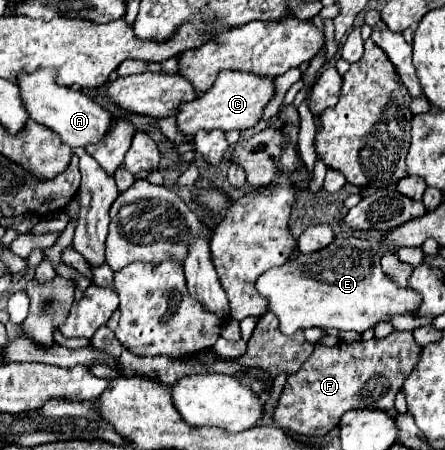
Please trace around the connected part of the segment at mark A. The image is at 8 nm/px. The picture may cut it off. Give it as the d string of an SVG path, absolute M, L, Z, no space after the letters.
M52 69L34 71L30 75L20 73L20 79L18 79L20 95L22 95L24 105L28 107L30 119L54 129L64 139L64 143L72 149L102 141L104 135L110 131L114 117L108 111L104 111L94 99L86 97L80 91L72 91L64 85L58 85L54 79L56 79L56 73Z

